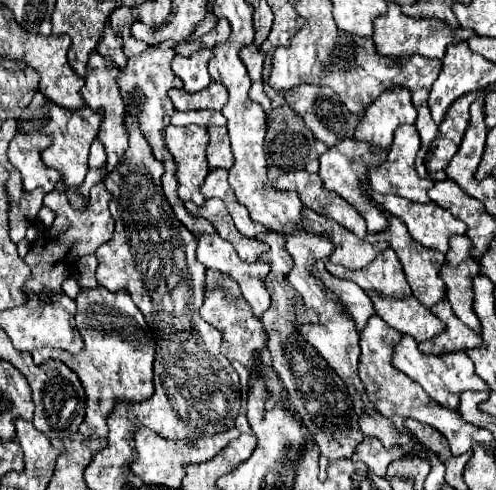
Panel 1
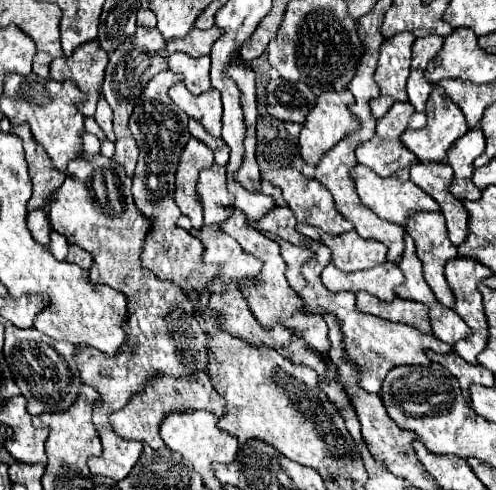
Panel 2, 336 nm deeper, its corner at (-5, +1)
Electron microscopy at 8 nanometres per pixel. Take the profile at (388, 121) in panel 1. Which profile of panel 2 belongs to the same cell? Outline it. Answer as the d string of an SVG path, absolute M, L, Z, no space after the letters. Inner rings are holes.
M400 33L384 41L380 49L378 69L374 75L380 87L380 97L370 101L370 111L374 119L382 119L396 101L408 101L406 81L410 69L412 43L414 43L412 33Z

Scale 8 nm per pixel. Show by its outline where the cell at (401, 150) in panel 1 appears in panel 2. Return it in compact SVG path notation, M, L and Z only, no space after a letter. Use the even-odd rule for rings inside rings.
M408 101L406 103L396 103L390 107L390 111L386 113L386 117L382 117L378 121L378 127L376 127L376 135L372 137L372 141L364 143L364 145L358 145L356 149L356 159L358 163L370 167L372 171L376 171L380 177L390 177L392 173L396 173L398 169L404 169L404 167L410 167L416 163L416 155L404 147L402 143L402 133L406 129L422 129L426 125L426 115L424 113L418 113Z

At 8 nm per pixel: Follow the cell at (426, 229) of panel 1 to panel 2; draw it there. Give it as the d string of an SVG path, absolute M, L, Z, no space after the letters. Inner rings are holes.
M356 165L350 171L350 175L356 181L356 191L358 191L362 203L368 205L378 217L384 217L384 219L388 219L388 221L392 221L396 225L406 227L410 215L414 215L418 211L440 211L440 205L432 197L428 197L428 193L424 193L418 185L412 183L408 169L400 169L392 177L382 179L372 169L368 169L364 165Z

